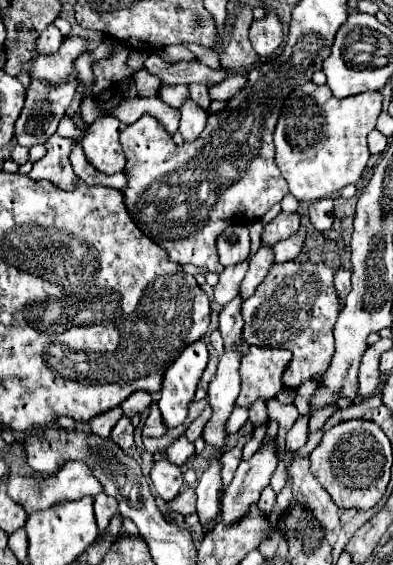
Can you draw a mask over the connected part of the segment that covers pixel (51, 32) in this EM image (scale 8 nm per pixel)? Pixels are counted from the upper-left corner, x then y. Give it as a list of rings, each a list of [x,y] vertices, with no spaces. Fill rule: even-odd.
[[[48,25],[44,31],[42,31],[42,37],[38,39],[38,45],[36,45],[36,51],[38,53],[56,53],[60,43],[62,43],[64,35],[54,27],[54,25]]]

